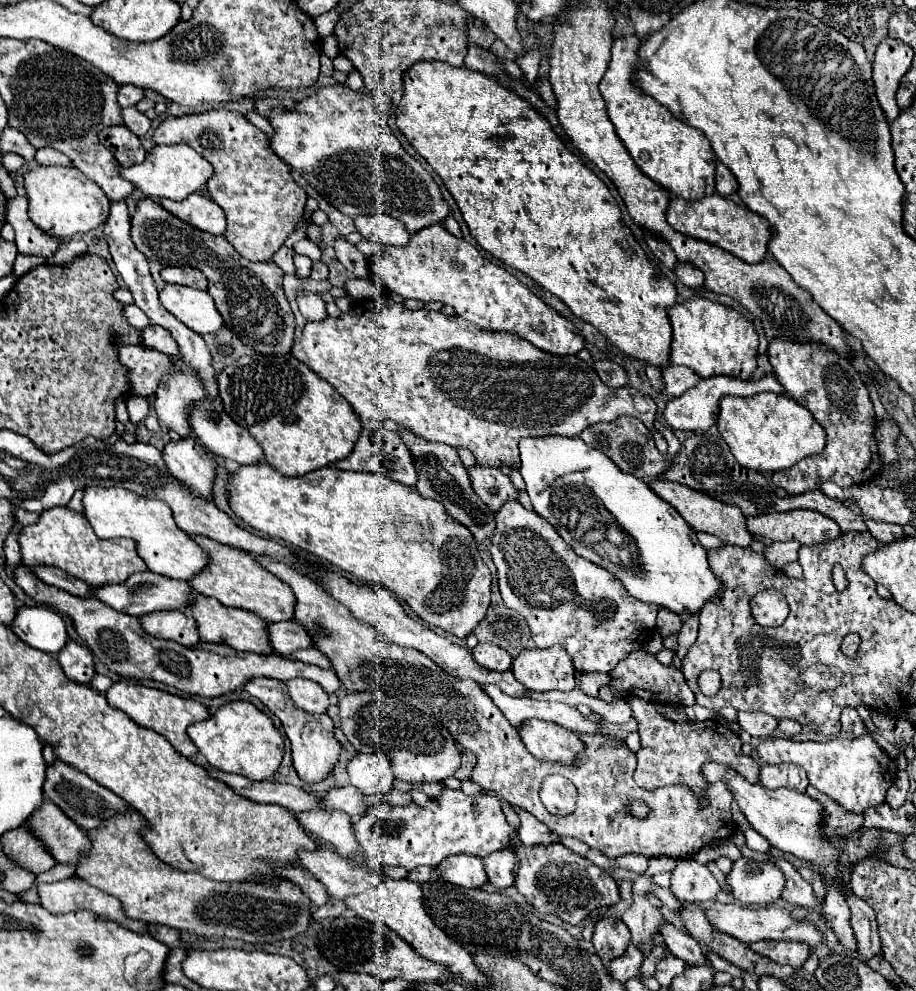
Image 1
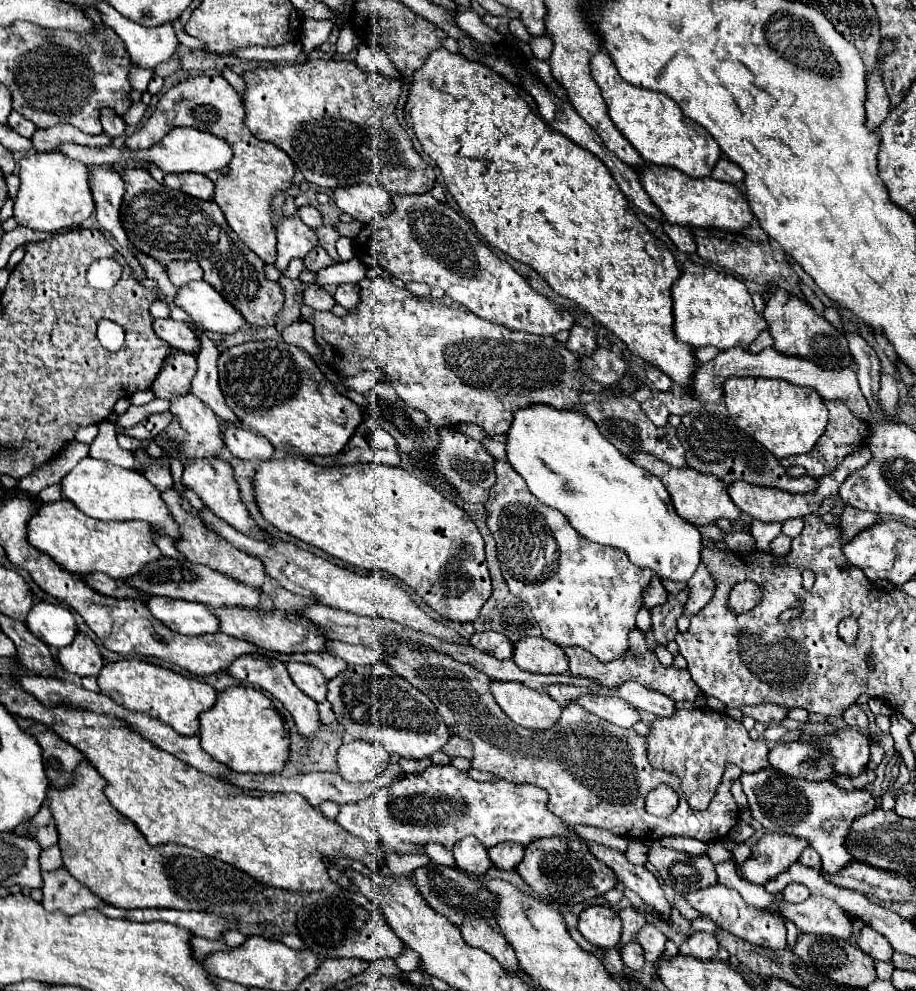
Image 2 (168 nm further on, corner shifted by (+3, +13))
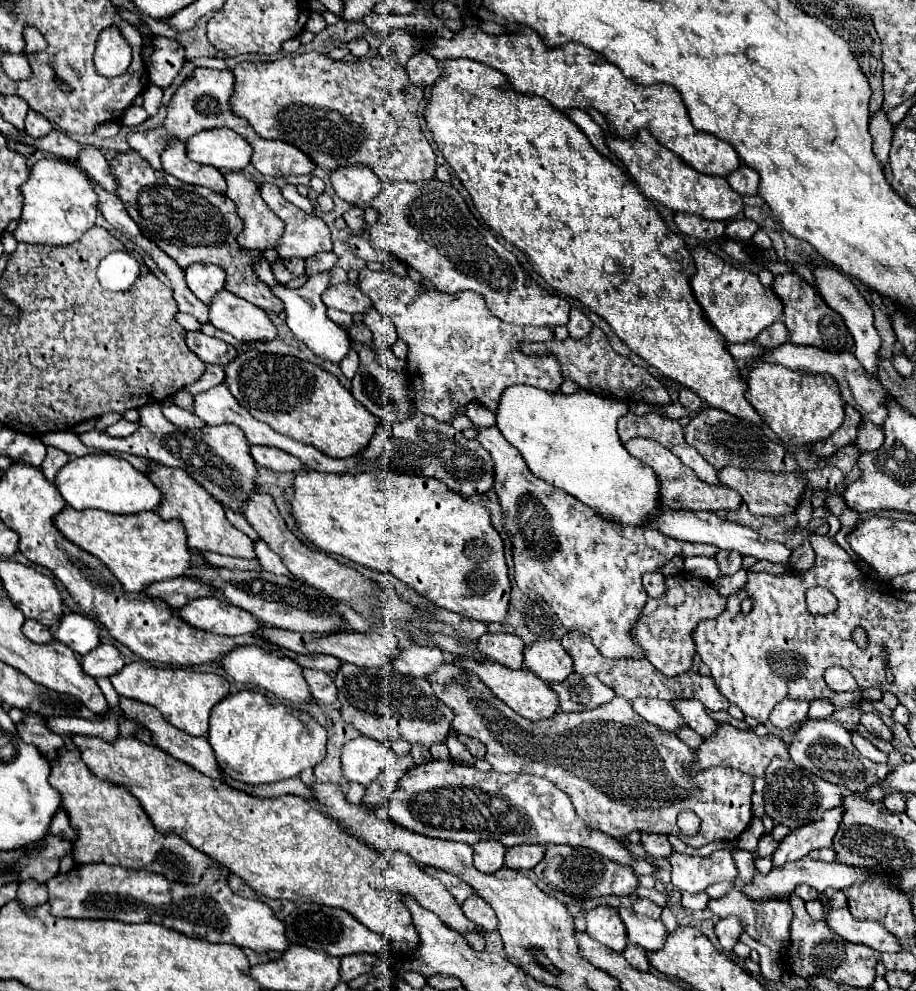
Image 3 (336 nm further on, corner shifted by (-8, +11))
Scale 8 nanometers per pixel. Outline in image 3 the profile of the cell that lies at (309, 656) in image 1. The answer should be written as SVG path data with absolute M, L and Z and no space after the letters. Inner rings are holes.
M408 646L402 650L402 654L394 660L394 668L400 674L416 676L416 678L428 678L432 672L436 672L446 662L446 656L440 648L430 646Z

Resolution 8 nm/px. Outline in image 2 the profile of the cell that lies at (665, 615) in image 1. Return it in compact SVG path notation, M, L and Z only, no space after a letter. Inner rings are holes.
M653 578L653 580L649 582L649 586L645 588L643 598L645 598L645 608L651 610L653 606L661 606L661 602L665 602L667 590L663 588L663 584L661 584L657 578Z

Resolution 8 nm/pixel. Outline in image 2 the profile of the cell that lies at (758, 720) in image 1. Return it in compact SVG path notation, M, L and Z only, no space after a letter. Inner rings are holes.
M761 704L761 706L741 706L741 712L745 716L751 716L755 722L763 724L779 724L787 716L787 708L781 708L777 704Z

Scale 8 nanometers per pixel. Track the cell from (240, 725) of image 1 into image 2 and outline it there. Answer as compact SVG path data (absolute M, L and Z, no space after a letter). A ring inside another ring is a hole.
M231 686L217 694L213 708L199 716L199 738L201 748L217 762L227 764L233 772L281 772L289 756L289 738L285 736L281 716L261 690L249 686Z

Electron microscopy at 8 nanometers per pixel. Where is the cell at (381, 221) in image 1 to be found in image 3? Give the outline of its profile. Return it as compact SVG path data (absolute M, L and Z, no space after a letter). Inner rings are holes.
M348 164L348 168L336 168L336 172L328 174L336 194L360 208L370 206L370 202L382 192L382 180L370 168L366 168L366 164Z

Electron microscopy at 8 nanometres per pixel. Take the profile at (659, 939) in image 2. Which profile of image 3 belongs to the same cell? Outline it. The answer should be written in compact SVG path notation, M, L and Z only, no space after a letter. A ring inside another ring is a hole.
M618 908L618 914L626 926L626 936L630 942L642 946L644 950L658 950L664 944L668 930L660 920L640 916L630 908Z

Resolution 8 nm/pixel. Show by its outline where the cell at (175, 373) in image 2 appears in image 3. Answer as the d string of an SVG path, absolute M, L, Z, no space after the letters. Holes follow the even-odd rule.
M208 366L208 370L204 372L204 376L198 382L188 384L184 390L192 392L192 396L196 396L196 394L206 392L208 388L214 388L214 386L218 386L222 382L224 382L224 368L220 368L220 366Z

